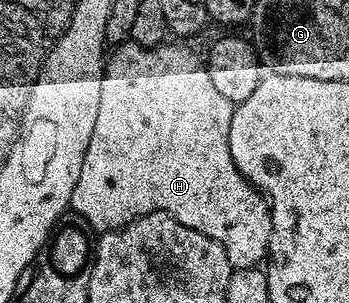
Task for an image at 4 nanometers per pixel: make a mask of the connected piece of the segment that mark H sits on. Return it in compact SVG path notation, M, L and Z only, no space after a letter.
M125 43L113 58L108 58L101 74L95 131L91 131L91 143L87 143L83 171L79 171L79 183L71 191L69 209L77 212L97 235L122 229L148 213L166 213L219 242L234 269L256 268L268 256L273 220L268 200L245 180L231 159L229 132L234 102L214 87L208 68L193 58L191 50L169 44L146 47Z

